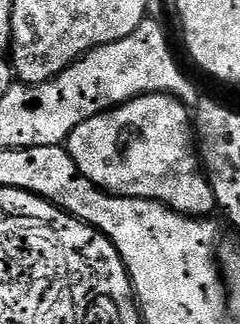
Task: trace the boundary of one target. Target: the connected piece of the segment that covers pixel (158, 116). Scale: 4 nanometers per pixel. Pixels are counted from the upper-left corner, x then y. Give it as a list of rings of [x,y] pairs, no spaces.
[[[141,94],[140,97],[125,102],[113,110],[107,110],[105,114],[97,114],[88,120],[84,120],[84,124],[80,124],[70,133],[68,139],[68,151],[75,161],[79,164],[83,174],[91,178],[96,185],[102,187],[105,191],[112,195],[120,197],[146,198],[148,201],[165,202],[171,209],[178,211],[179,214],[188,214],[192,218],[205,219],[207,216],[215,213],[216,203],[214,200],[214,189],[210,187],[210,179],[204,173],[203,163],[200,161],[199,151],[196,149],[196,130],[192,125],[192,114],[186,111],[187,103],[183,99],[175,98],[172,94]]]

